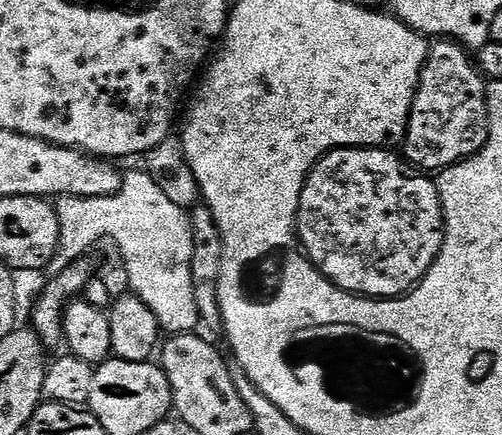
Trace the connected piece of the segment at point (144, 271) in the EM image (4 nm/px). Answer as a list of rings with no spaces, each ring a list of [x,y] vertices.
[[[145,170],[126,172],[122,183],[109,196],[63,196],[57,201],[58,249],[50,259],[48,268],[51,273],[64,270],[72,262],[83,259],[85,248],[110,239],[122,255],[126,276],[130,279],[129,291],[138,296],[156,314],[159,329],[166,334],[194,332],[200,321],[196,310],[196,294],[192,294],[192,230],[187,209],[171,201],[157,186]]]

